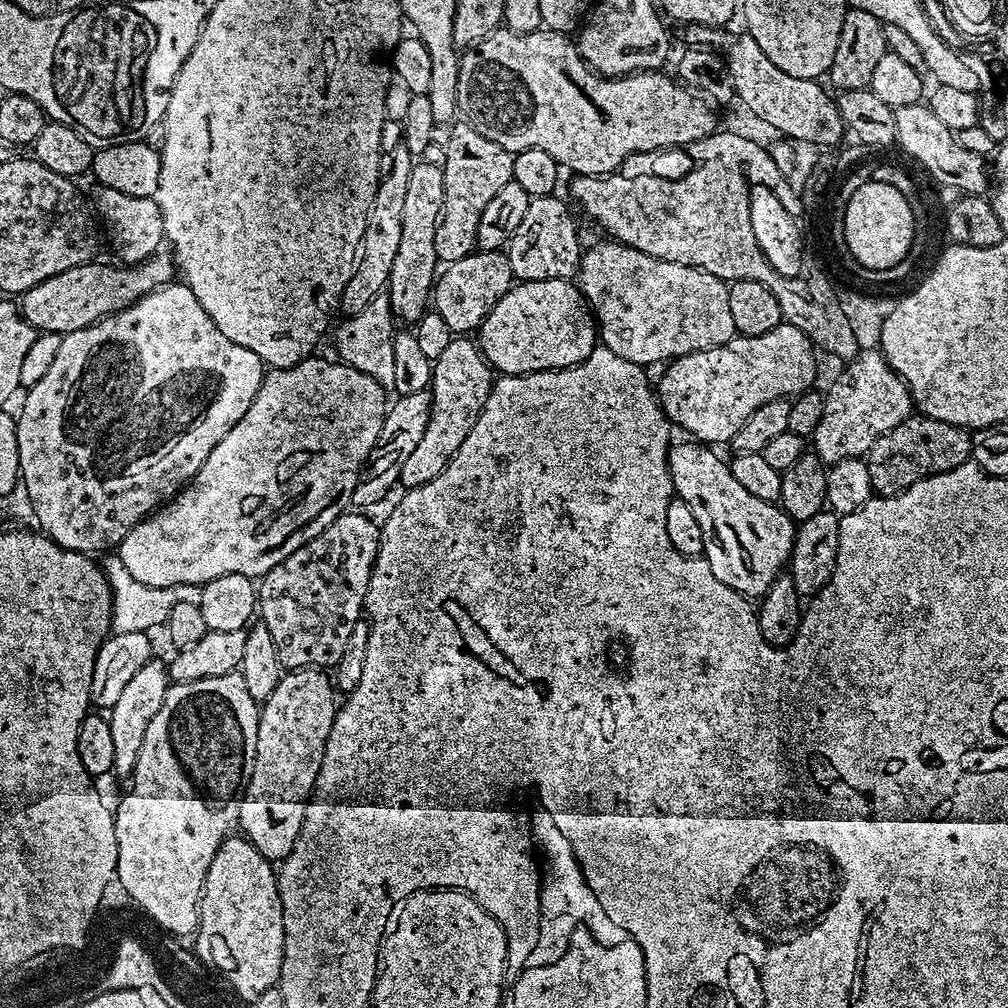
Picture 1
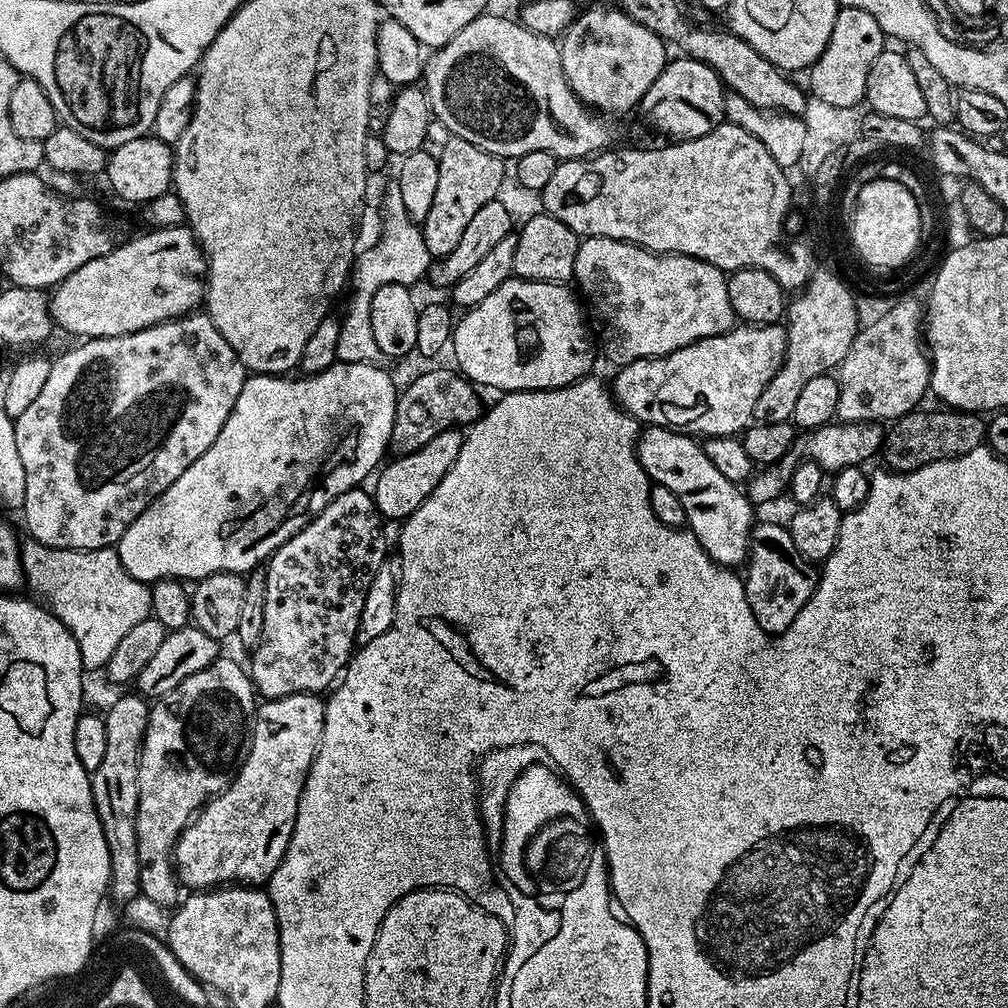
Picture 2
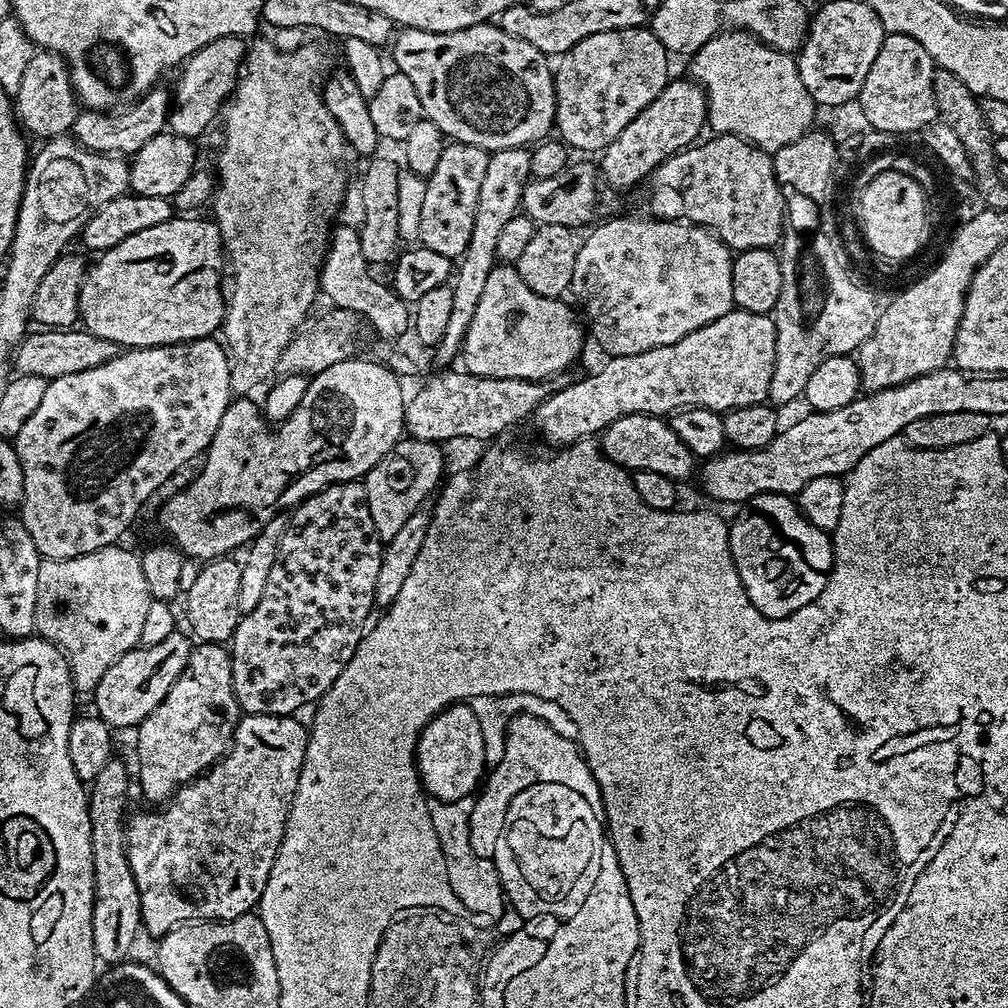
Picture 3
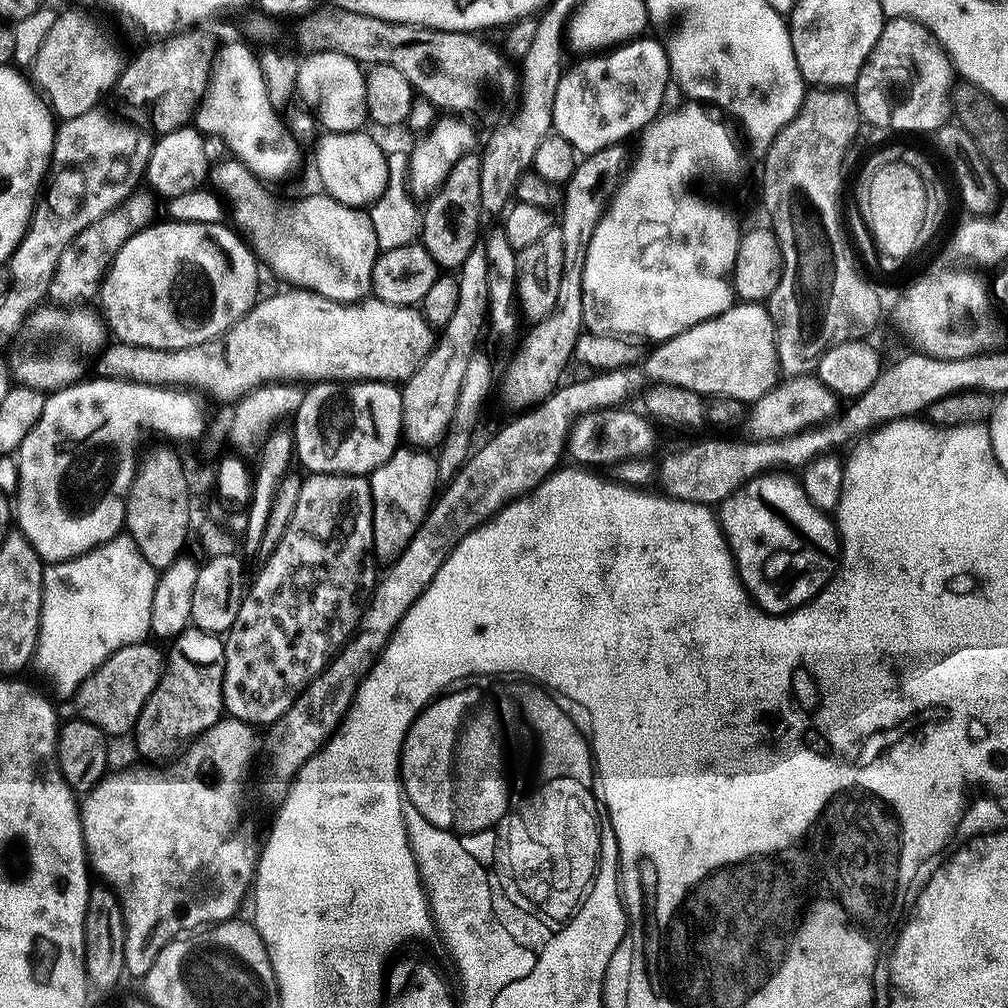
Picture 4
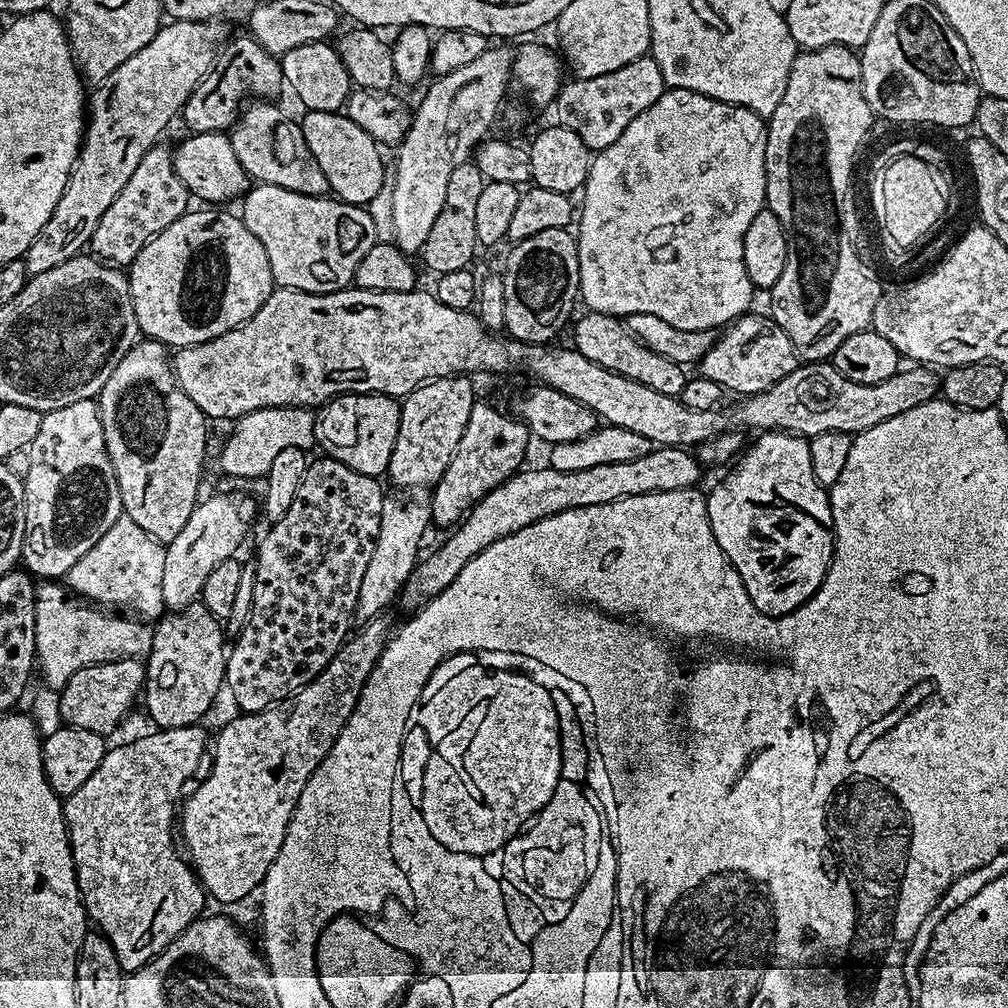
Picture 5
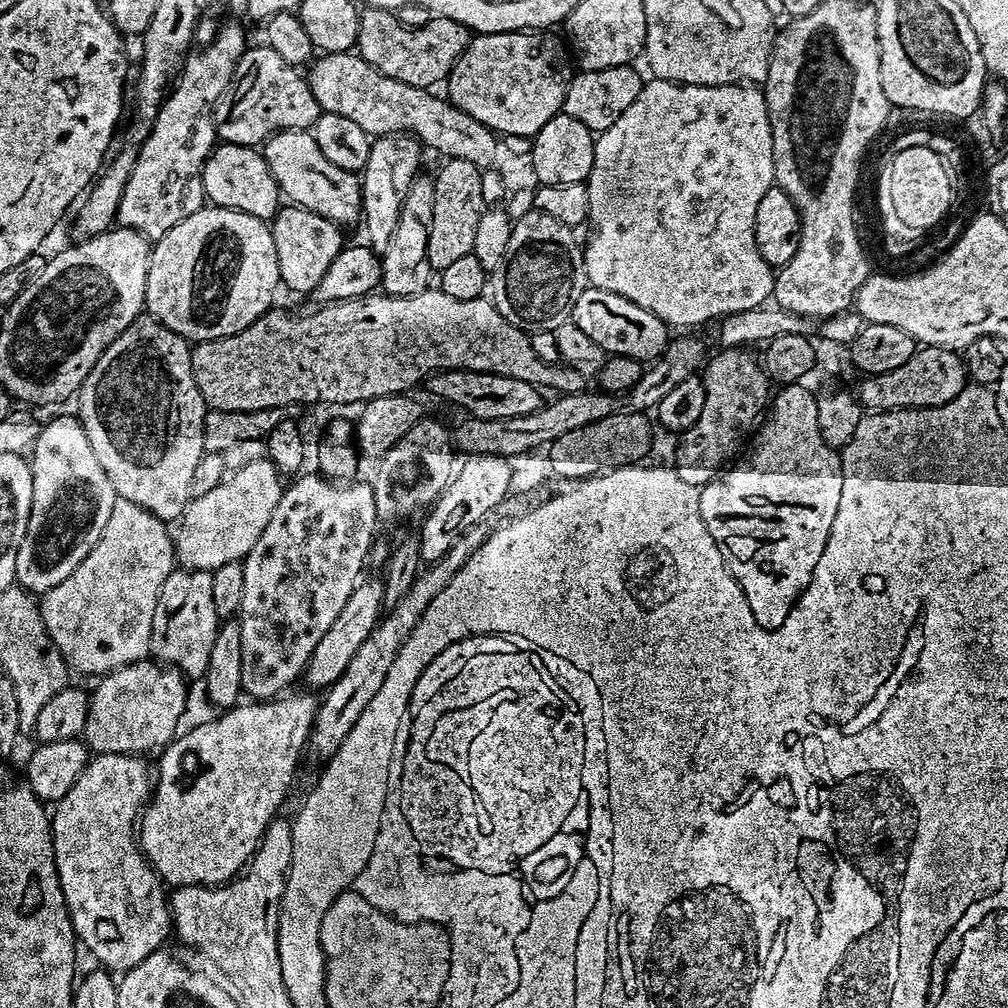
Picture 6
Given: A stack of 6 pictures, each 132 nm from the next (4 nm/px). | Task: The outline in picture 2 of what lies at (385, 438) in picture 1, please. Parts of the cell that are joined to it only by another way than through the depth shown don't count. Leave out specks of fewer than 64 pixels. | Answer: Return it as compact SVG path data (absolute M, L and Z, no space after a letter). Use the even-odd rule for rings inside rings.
M448 368L428 370L416 377L405 389L403 387L397 395L394 426L391 427L391 438L389 440L389 447L395 455L412 453L424 446L426 442L430 442L432 438L437 437L438 434L459 427L458 424L470 426L480 418L482 407L480 408L480 398L477 394L479 391L468 378L460 375L452 368L451 370Z

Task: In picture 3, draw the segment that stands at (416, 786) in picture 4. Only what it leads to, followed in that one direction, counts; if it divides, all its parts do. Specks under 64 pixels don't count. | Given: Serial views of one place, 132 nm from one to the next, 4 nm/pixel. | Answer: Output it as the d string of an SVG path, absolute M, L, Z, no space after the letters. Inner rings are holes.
M468 702L449 704L443 712L433 716L431 722L420 732L416 742L416 773L422 777L436 796L452 799L468 791L474 776L470 776L472 762L478 762L478 744L486 744L486 734L480 729L481 717Z

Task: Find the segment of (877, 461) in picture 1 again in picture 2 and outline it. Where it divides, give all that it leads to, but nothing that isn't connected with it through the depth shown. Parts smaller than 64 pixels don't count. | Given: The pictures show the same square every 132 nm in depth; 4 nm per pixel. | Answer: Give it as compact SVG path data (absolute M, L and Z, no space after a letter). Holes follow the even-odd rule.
M972 410L922 411L908 412L887 429L882 452L896 463L893 465L897 469L920 468L930 462L958 458L962 454L970 454L970 450L981 447L985 443L986 420L985 417L980 417L983 415Z

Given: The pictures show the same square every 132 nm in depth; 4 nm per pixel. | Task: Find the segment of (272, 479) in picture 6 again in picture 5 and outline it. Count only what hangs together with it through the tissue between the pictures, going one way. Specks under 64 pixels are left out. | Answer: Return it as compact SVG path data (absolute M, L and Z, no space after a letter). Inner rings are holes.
M212 496L209 500L201 499L196 508L190 514L190 519L186 526L182 526L178 538L174 538L166 545L166 570L162 570L162 602L168 612L177 612L193 603L199 597L202 586L206 582L206 577L218 562L226 562L237 555L240 543L244 540L244 535L248 532L248 523L258 516L258 504L248 496Z

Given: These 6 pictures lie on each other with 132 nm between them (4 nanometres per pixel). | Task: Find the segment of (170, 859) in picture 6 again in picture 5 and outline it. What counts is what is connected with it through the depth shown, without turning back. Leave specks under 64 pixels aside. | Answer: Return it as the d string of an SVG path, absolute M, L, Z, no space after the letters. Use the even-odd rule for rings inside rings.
M387 615L376 616L373 620L361 623L360 629L357 627L336 651L335 658L305 688L287 700L261 712L243 713L215 733L216 749L210 752L212 769L196 789L191 789L192 797L190 792L178 816L178 832L187 859L211 899L213 896L220 904L236 904L246 899L252 891L253 895L263 885L274 858L278 858L278 850L282 850L286 830L298 806L298 798L302 798L302 790L306 790L306 782L314 770L318 770L330 746L334 746L342 726L346 726L362 694L362 686L366 686L374 666L384 653L384 647L393 635L394 626L392 628L388 619Z

